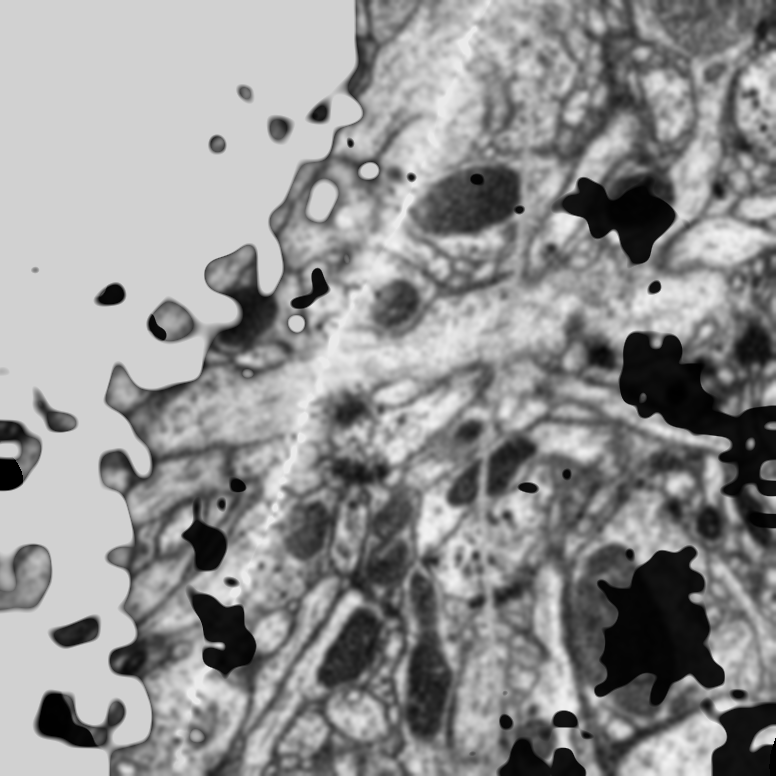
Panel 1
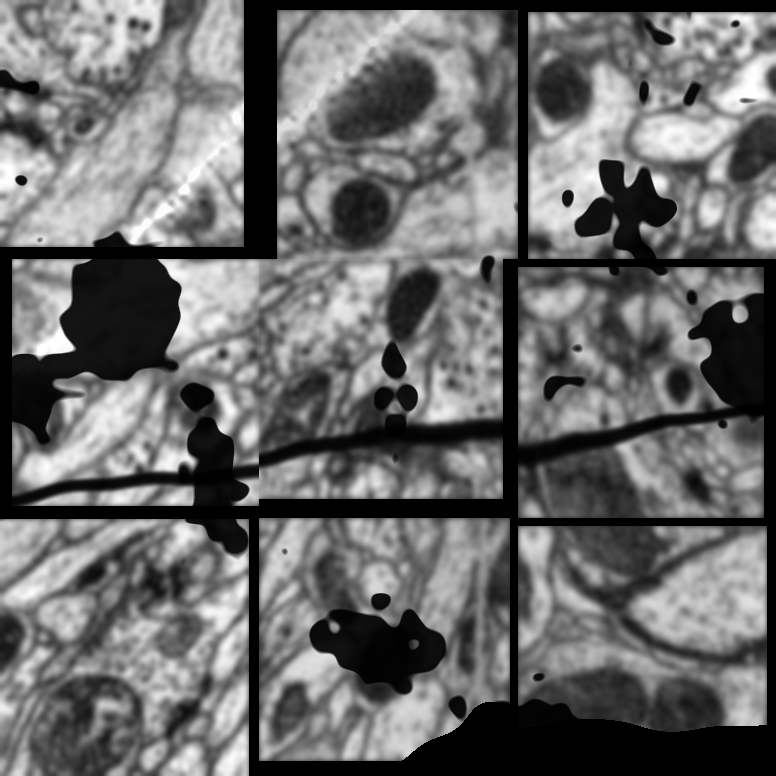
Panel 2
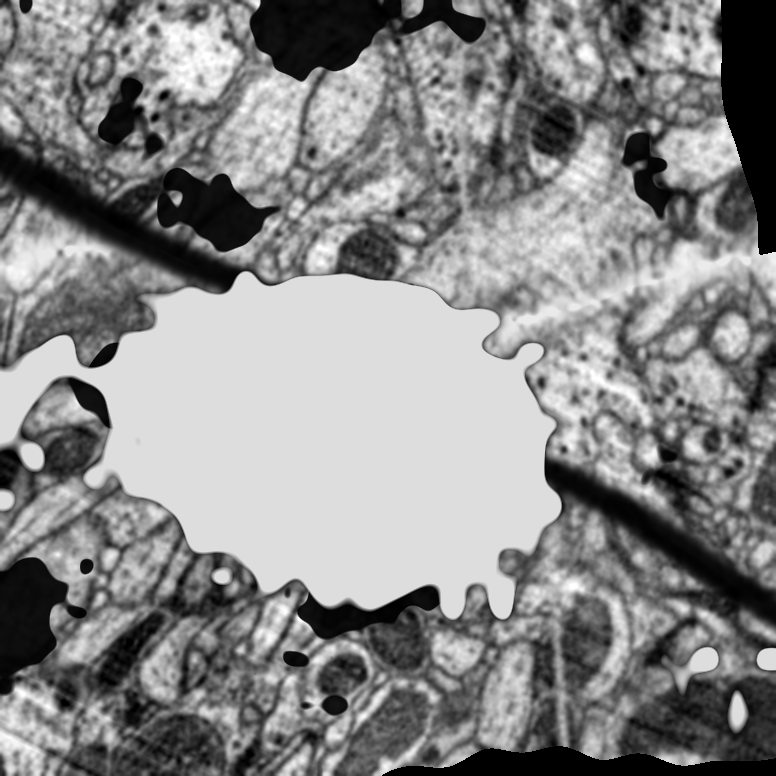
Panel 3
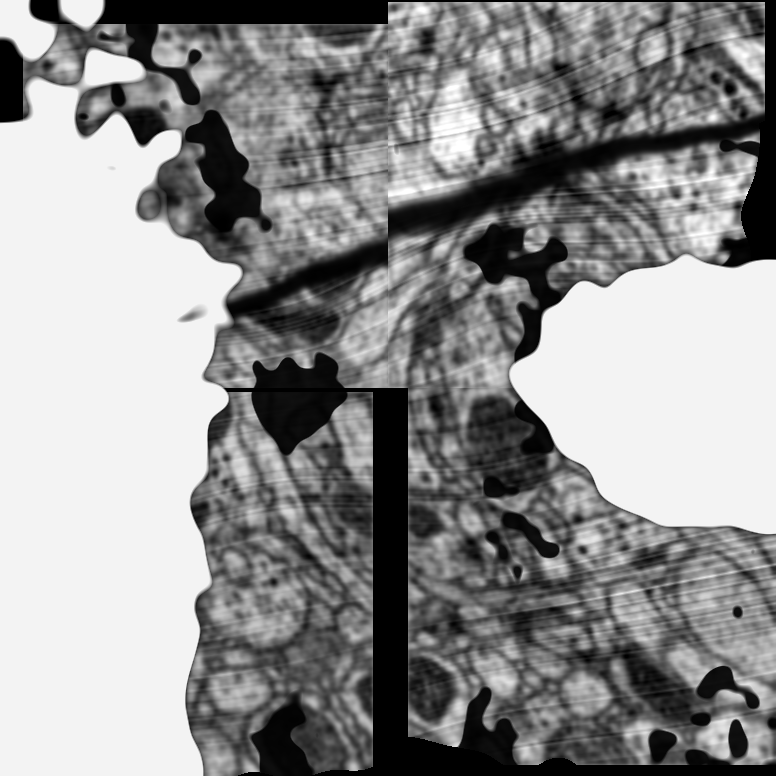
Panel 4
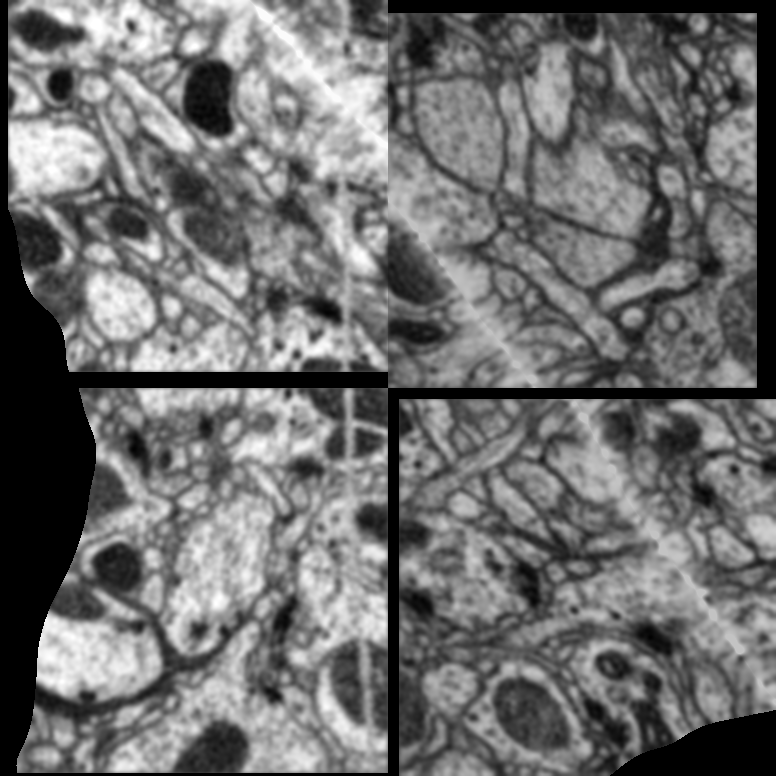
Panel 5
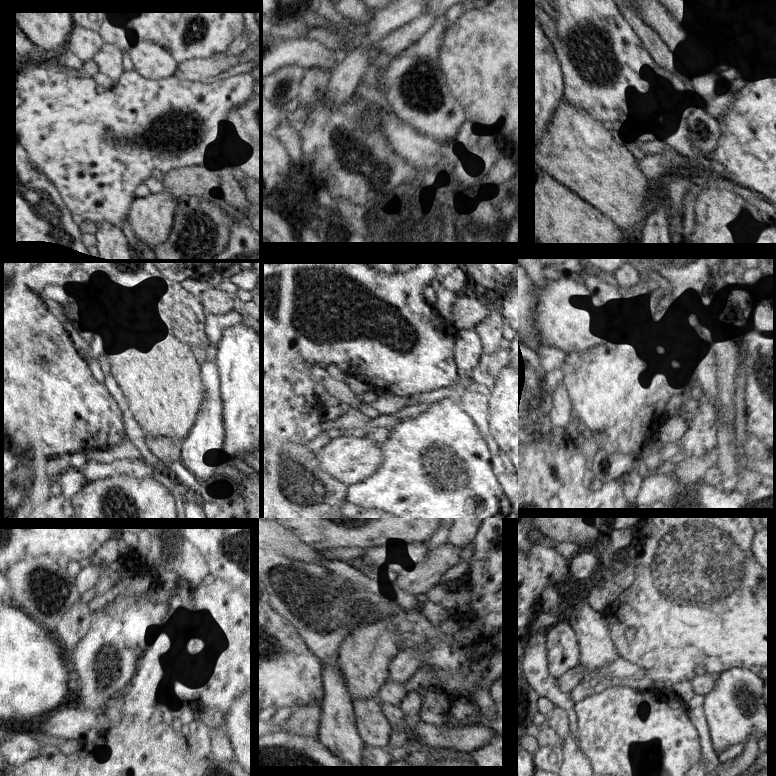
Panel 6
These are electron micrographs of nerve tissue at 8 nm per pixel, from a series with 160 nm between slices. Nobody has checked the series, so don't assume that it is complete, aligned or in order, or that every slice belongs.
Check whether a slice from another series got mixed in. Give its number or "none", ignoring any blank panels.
none

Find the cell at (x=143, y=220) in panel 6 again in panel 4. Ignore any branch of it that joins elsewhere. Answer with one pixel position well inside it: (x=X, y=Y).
(x=584, y=692)

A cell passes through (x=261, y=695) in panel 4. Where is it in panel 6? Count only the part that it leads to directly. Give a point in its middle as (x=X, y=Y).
(x=349, y=458)

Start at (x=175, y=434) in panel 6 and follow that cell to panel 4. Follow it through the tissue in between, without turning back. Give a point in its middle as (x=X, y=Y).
(x=379, y=176)

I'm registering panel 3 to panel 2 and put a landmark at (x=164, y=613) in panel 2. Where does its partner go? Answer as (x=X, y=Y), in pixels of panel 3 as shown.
(x=237, y=645)

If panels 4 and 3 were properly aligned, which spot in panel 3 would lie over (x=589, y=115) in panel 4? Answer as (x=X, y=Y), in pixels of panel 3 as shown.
(x=60, y=100)

